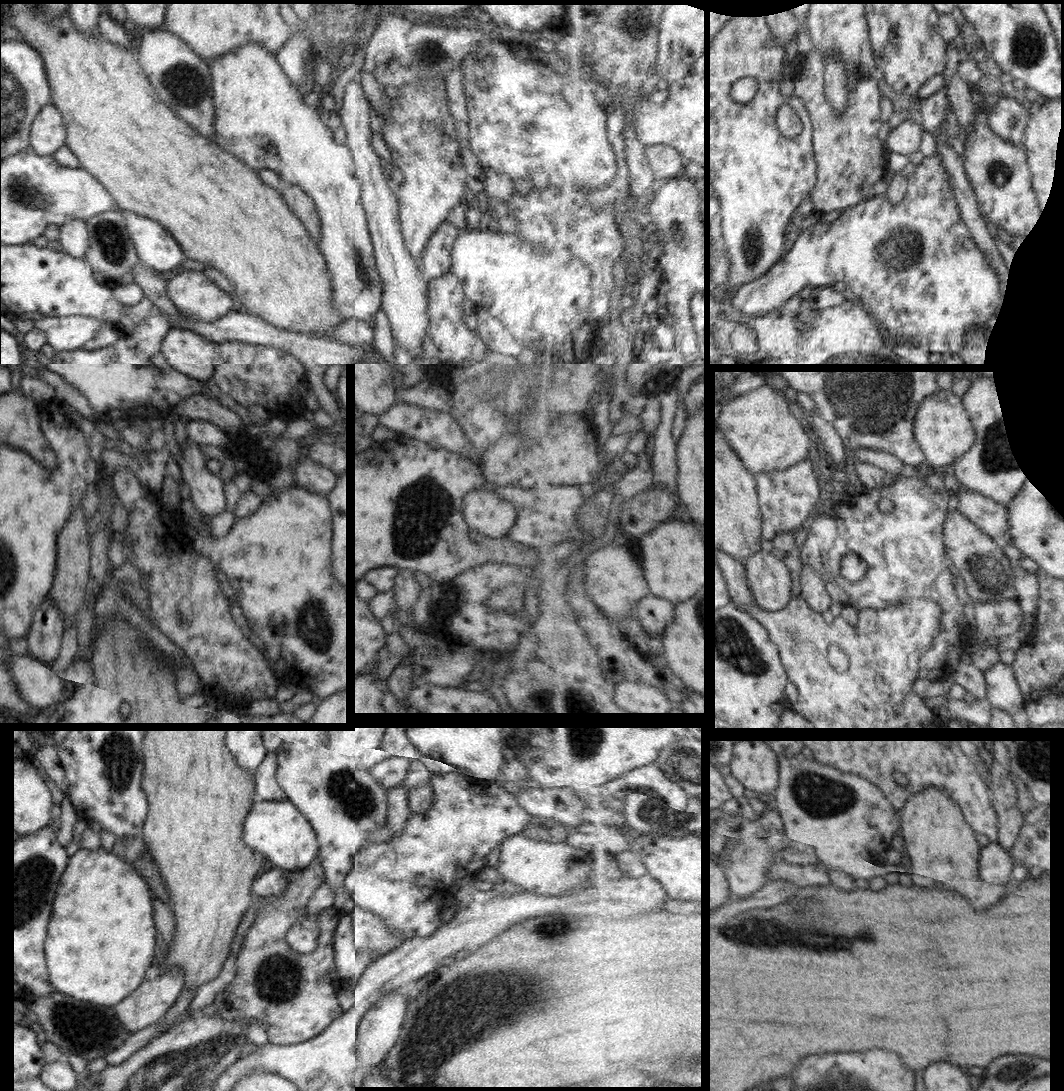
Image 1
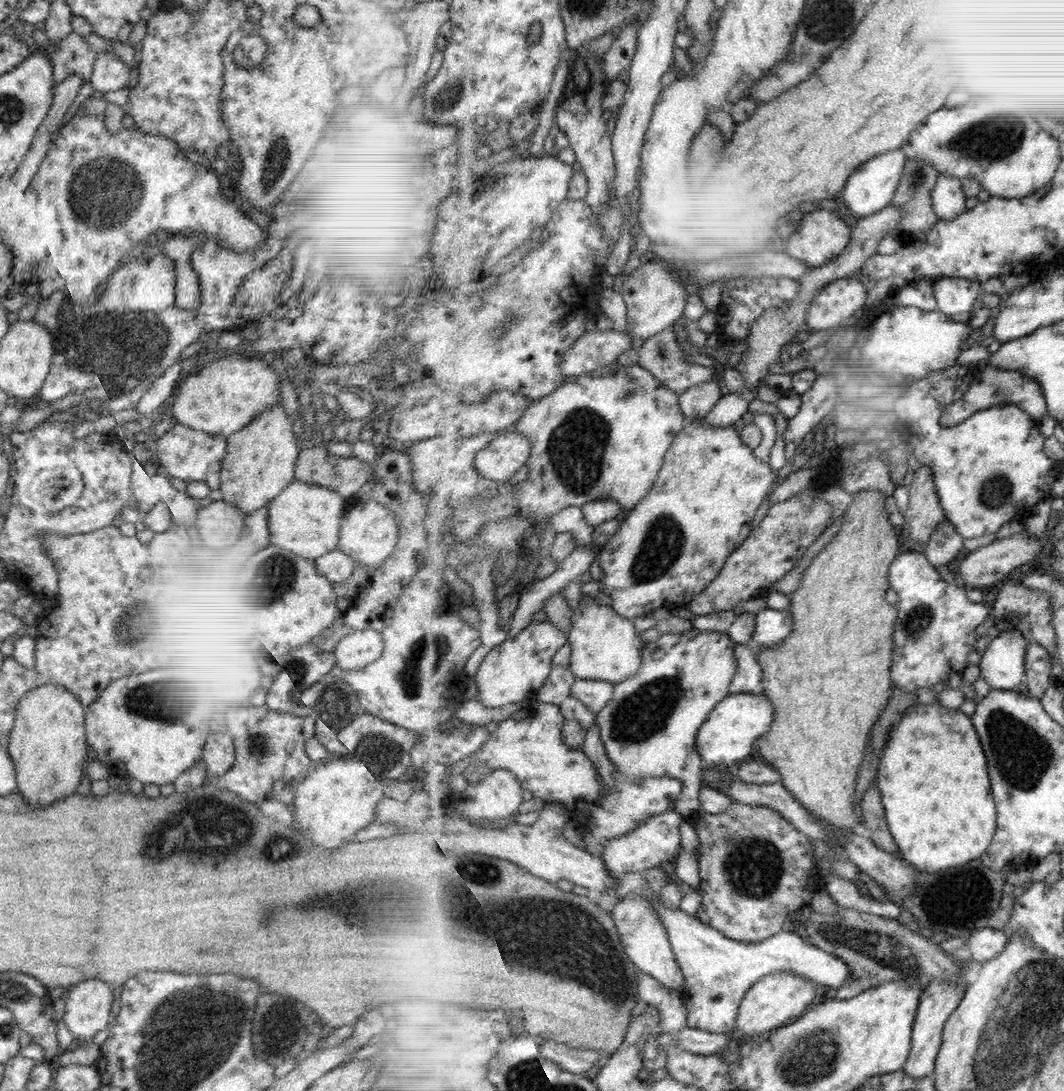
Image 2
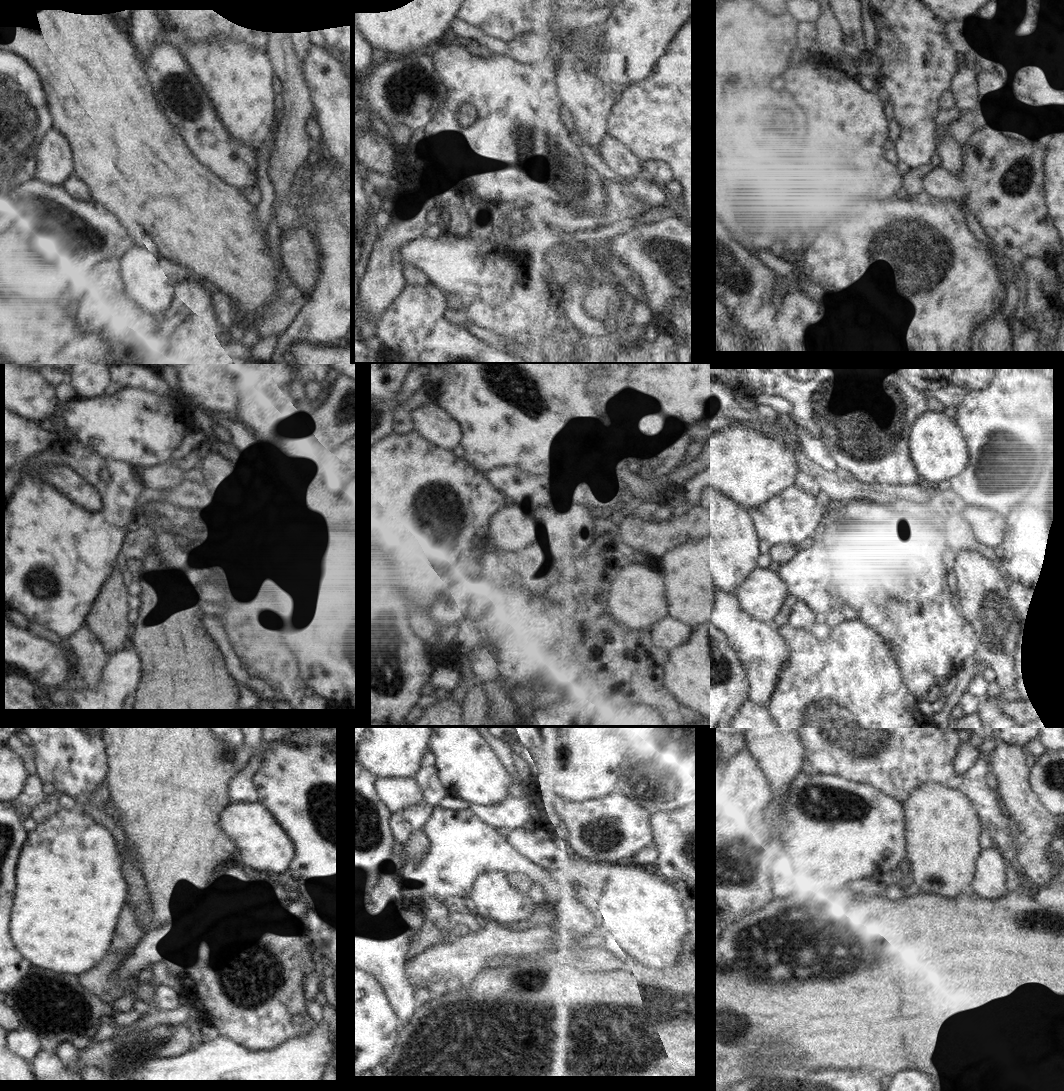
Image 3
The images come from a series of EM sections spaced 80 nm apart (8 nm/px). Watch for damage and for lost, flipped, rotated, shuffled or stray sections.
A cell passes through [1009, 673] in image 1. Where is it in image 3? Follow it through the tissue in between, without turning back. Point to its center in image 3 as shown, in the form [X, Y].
[1018, 728]

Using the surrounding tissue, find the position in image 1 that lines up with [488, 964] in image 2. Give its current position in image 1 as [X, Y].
[545, 1047]

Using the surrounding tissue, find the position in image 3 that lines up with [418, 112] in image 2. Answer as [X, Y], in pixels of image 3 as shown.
[592, 186]

